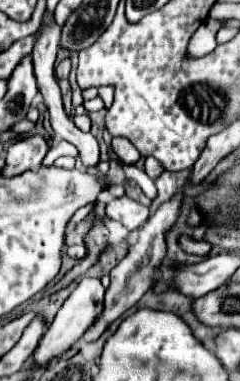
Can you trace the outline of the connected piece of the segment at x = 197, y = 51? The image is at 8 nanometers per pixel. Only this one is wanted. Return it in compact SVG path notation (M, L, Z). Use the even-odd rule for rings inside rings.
M205 21L193 35L193 41L189 43L189 53L193 57L203 57L207 53L213 51L213 47L217 45L215 43L215 33L219 31L223 23L221 21Z

